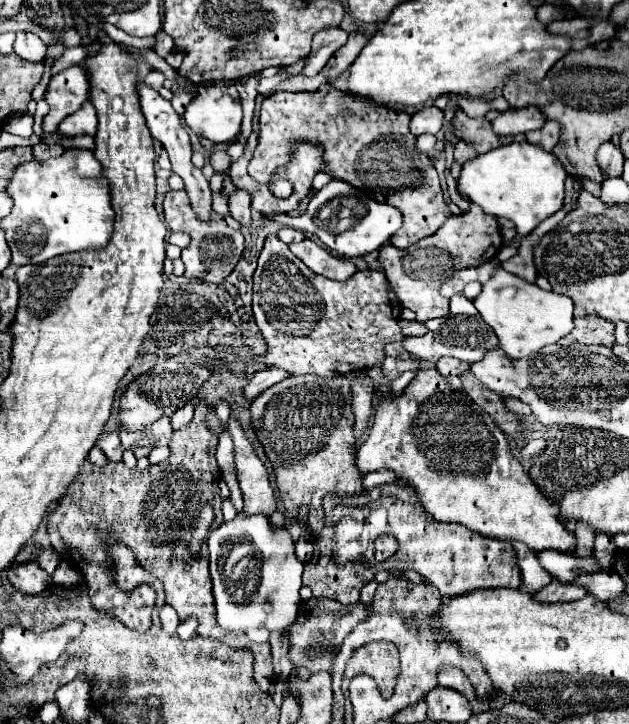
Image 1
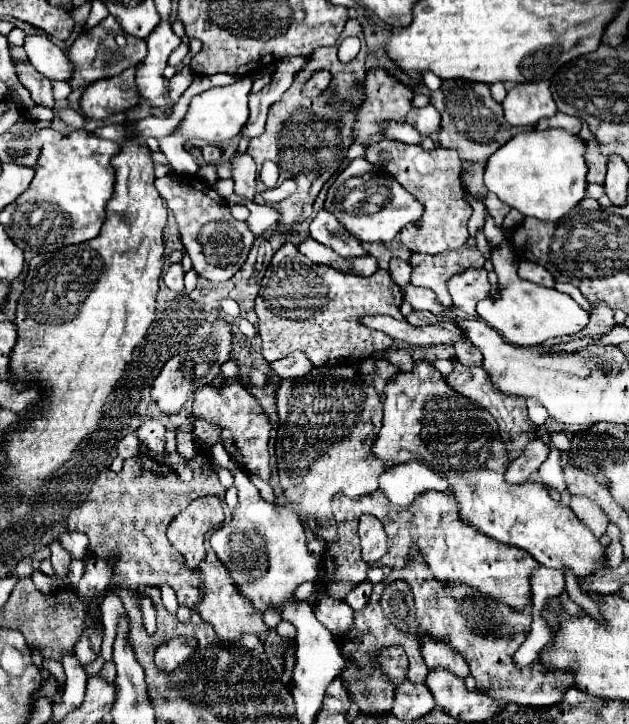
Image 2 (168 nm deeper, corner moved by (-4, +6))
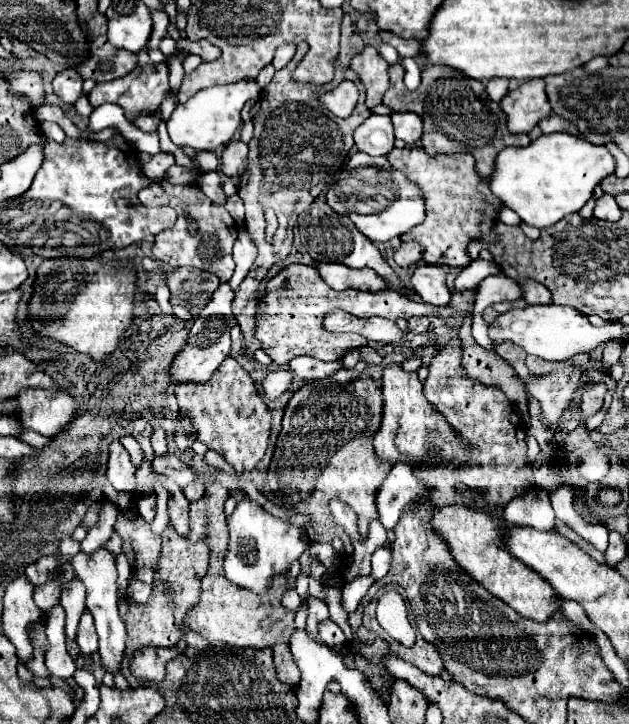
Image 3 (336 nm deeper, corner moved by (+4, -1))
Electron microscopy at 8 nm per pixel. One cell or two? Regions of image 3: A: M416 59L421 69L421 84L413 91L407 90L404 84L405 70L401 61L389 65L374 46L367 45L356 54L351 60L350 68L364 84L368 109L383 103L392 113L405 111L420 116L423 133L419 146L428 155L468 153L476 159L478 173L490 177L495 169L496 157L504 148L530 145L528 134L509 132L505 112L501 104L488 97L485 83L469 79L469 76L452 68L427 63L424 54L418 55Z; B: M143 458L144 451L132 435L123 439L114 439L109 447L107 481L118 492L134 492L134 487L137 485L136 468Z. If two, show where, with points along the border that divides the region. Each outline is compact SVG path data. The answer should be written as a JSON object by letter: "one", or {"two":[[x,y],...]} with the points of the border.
{"A":{"two":[[389,65],[387,72],[390,82],[382,96],[382,102]]},"B":{"two":[[121,439],[120,442],[125,447],[130,460],[136,466]]}}

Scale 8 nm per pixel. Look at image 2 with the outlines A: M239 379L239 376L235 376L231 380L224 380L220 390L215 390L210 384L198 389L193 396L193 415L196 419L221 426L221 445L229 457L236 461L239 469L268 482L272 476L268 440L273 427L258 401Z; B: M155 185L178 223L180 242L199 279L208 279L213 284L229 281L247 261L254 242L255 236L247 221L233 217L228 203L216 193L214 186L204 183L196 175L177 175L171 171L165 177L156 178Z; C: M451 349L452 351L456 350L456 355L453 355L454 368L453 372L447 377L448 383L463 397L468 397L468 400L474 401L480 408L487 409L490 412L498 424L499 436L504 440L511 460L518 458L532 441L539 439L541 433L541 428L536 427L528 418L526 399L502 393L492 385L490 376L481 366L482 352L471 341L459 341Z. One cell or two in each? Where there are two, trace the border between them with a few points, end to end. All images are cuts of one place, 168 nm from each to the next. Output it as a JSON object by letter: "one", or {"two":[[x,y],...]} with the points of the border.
{"A":"one","B":"one","C":{"two":[[453,359],[464,365],[480,366]]}}

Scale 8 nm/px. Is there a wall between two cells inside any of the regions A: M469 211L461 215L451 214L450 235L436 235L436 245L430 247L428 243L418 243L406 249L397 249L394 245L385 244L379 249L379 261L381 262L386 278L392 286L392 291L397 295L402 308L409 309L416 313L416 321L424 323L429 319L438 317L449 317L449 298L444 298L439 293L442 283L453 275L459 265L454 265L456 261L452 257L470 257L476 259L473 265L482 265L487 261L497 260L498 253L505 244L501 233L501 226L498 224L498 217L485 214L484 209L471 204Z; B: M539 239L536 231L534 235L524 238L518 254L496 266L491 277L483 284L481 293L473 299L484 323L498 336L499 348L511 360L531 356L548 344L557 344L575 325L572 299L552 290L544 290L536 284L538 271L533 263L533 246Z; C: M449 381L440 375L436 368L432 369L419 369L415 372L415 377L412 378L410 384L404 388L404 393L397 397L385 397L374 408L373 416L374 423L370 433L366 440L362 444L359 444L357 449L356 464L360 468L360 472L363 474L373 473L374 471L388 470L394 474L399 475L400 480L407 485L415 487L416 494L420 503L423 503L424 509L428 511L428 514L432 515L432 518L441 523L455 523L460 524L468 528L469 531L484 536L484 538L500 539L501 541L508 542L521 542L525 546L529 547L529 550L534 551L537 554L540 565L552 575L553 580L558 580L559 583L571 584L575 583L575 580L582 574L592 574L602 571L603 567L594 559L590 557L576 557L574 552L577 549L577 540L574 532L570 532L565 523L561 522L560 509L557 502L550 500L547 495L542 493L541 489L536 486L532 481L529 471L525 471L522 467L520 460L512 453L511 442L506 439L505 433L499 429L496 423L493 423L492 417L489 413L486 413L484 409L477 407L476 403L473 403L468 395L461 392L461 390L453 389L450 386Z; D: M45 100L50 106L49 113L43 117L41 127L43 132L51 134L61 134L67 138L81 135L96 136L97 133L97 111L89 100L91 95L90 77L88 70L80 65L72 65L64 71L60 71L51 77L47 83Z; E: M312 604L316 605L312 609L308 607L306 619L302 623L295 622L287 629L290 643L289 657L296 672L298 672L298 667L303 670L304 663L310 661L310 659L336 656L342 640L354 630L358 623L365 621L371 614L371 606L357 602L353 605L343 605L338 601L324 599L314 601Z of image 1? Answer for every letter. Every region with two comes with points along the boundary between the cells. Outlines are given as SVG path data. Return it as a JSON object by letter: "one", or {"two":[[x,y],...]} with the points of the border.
{"A":"one","B":{"two":[[499,265],[517,275],[535,284]]},"C":{"two":[[537,554],[541,550],[546,549],[554,549],[572,554]]},"D":{"two":[[88,100],[68,114],[57,125],[57,132]]},"E":"one"}

